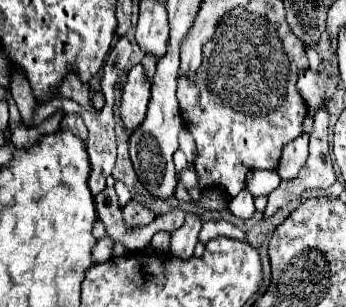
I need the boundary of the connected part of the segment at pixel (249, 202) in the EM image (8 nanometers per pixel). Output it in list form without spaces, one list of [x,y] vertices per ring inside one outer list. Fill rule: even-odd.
[[[244,189],[244,191],[240,191],[234,199],[230,199],[230,203],[228,203],[228,211],[232,213],[232,215],[236,215],[236,217],[240,217],[240,219],[250,219],[252,215],[254,215],[254,199],[252,199],[252,195]]]

